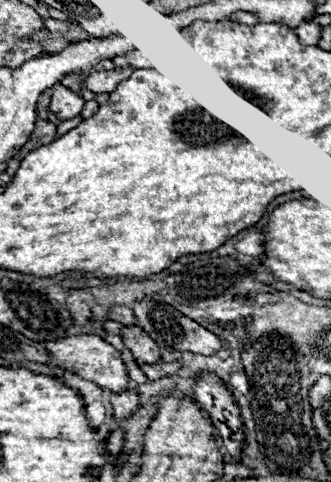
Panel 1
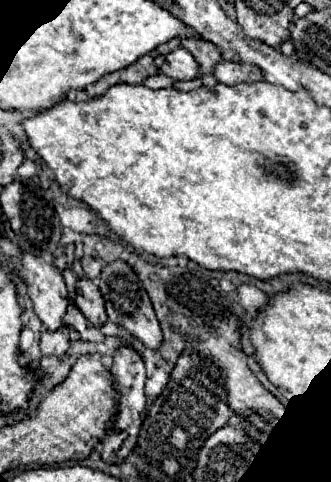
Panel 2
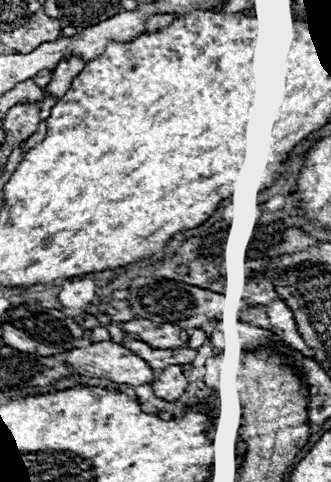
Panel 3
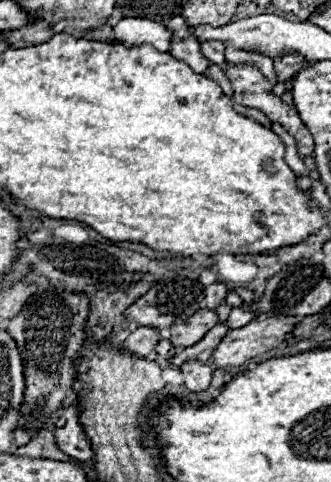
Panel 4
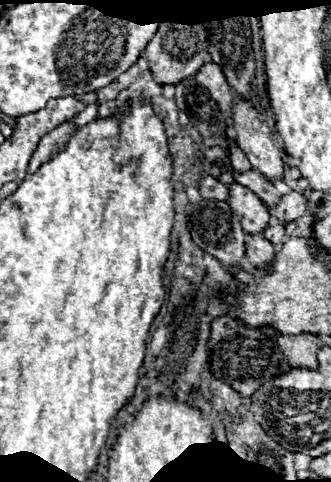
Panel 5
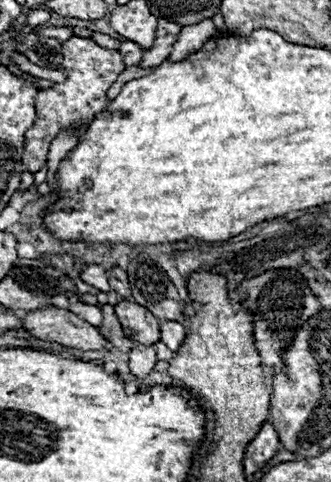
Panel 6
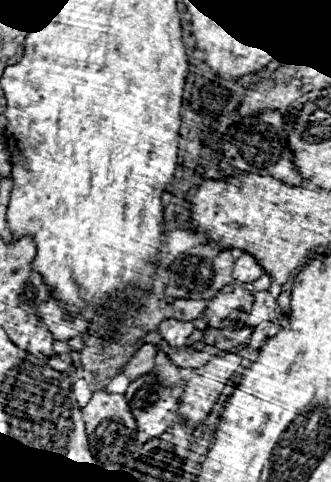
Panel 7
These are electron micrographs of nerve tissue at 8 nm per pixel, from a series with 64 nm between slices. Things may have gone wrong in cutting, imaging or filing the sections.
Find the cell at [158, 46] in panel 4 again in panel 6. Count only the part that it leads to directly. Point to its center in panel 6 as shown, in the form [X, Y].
[191, 38]

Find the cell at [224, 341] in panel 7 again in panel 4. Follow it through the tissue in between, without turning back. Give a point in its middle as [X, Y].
[200, 352]

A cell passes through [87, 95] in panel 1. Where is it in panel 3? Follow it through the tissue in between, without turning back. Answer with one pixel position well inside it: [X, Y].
[27, 91]

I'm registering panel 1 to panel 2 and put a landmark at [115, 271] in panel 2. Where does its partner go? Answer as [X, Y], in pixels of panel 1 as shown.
[141, 302]

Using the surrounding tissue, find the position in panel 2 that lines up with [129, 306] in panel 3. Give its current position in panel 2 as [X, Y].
[101, 266]

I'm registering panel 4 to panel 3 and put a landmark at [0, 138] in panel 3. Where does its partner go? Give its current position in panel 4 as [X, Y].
[278, 97]

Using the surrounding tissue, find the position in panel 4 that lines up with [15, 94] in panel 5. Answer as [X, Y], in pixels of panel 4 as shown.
[317, 97]

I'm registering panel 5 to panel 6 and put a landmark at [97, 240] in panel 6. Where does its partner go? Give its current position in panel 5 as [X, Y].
[164, 169]

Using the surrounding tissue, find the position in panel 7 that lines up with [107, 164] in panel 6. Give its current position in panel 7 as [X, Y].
[76, 269]

